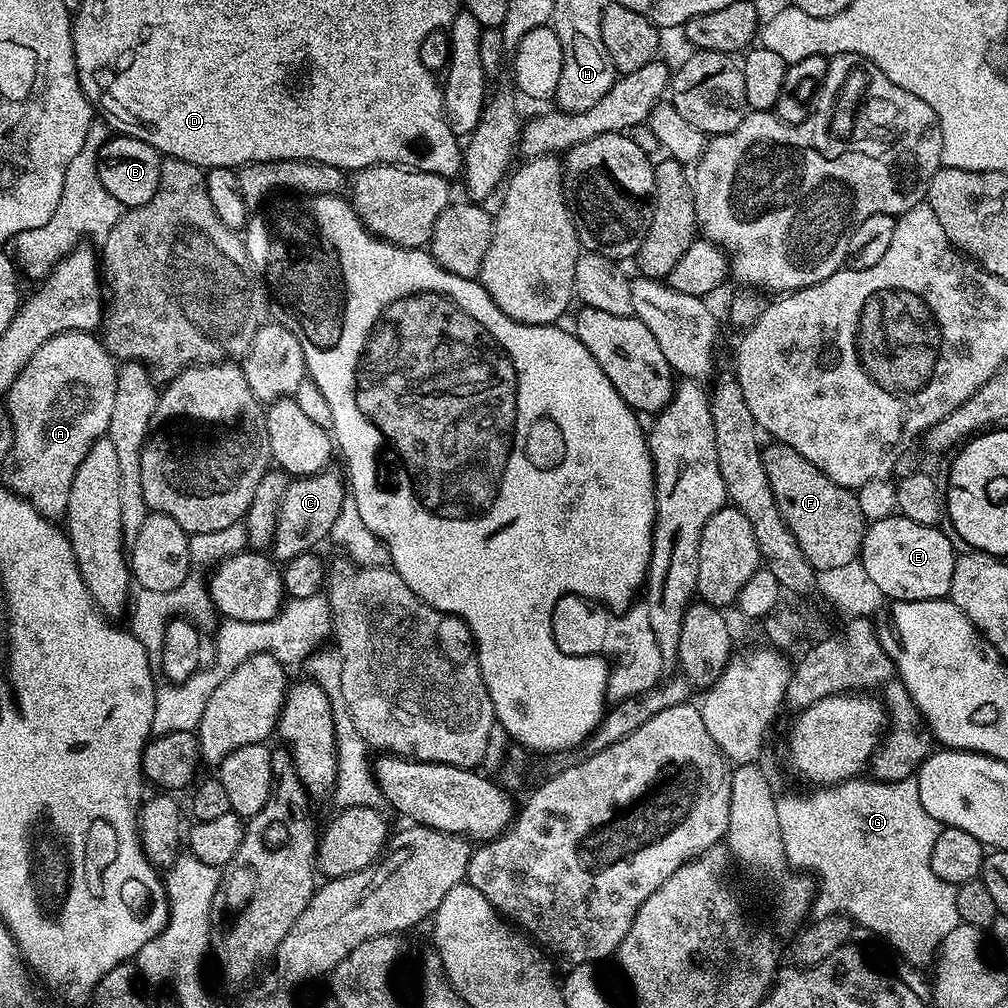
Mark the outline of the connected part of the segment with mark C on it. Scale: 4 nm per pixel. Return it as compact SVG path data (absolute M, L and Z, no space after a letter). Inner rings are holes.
M325 470L317 472L314 476L289 479L270 545L271 555L277 561L298 558L298 554L313 551L317 547L315 544L327 541L331 537L334 518L338 518L338 510L342 510L342 502L346 495L345 477L340 477L332 471Z

